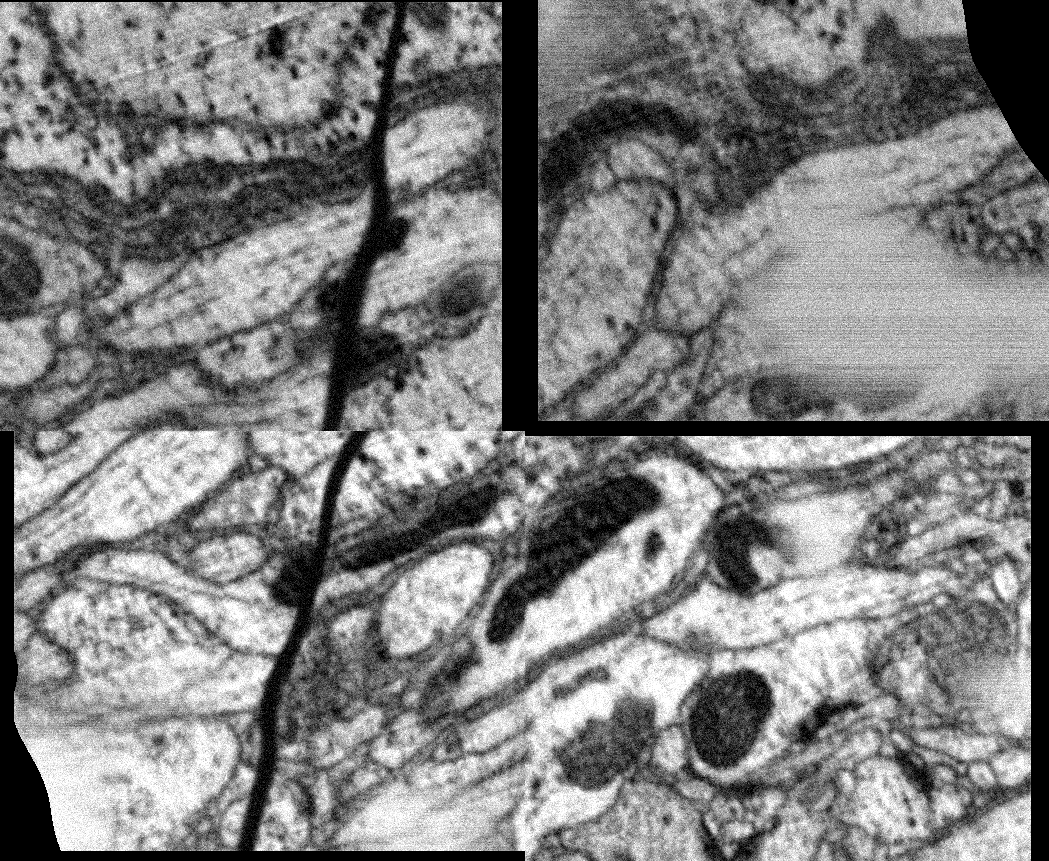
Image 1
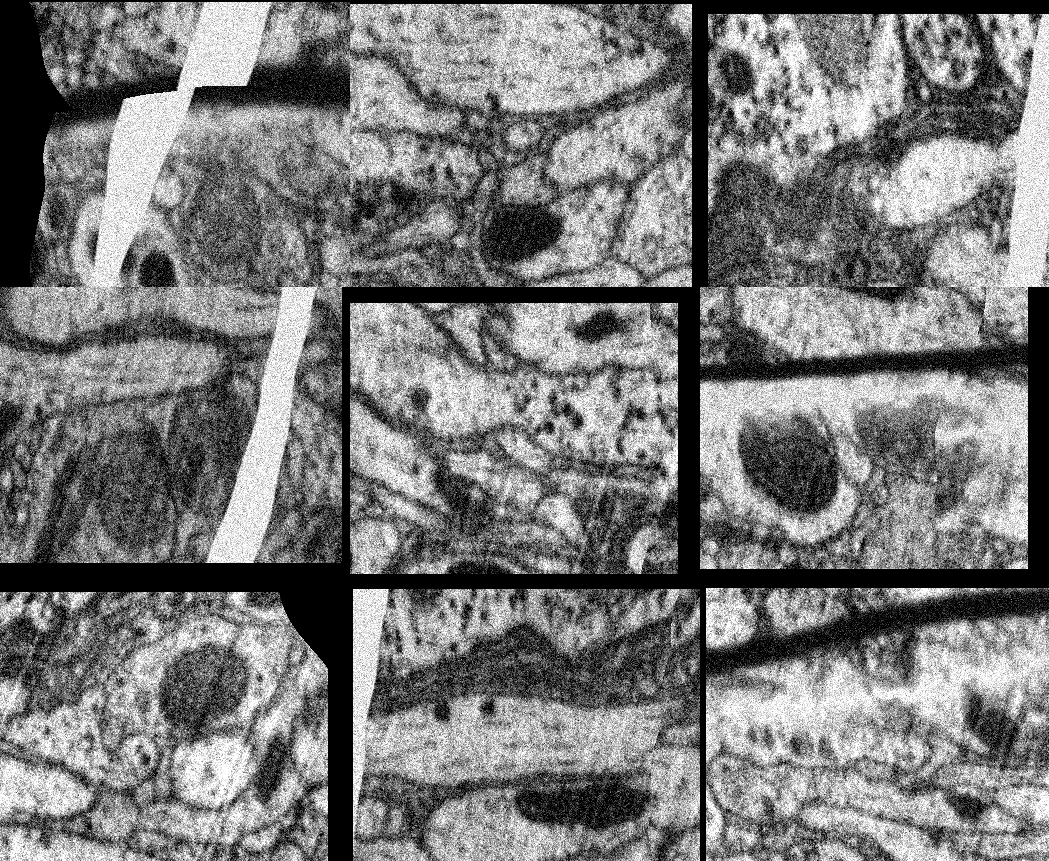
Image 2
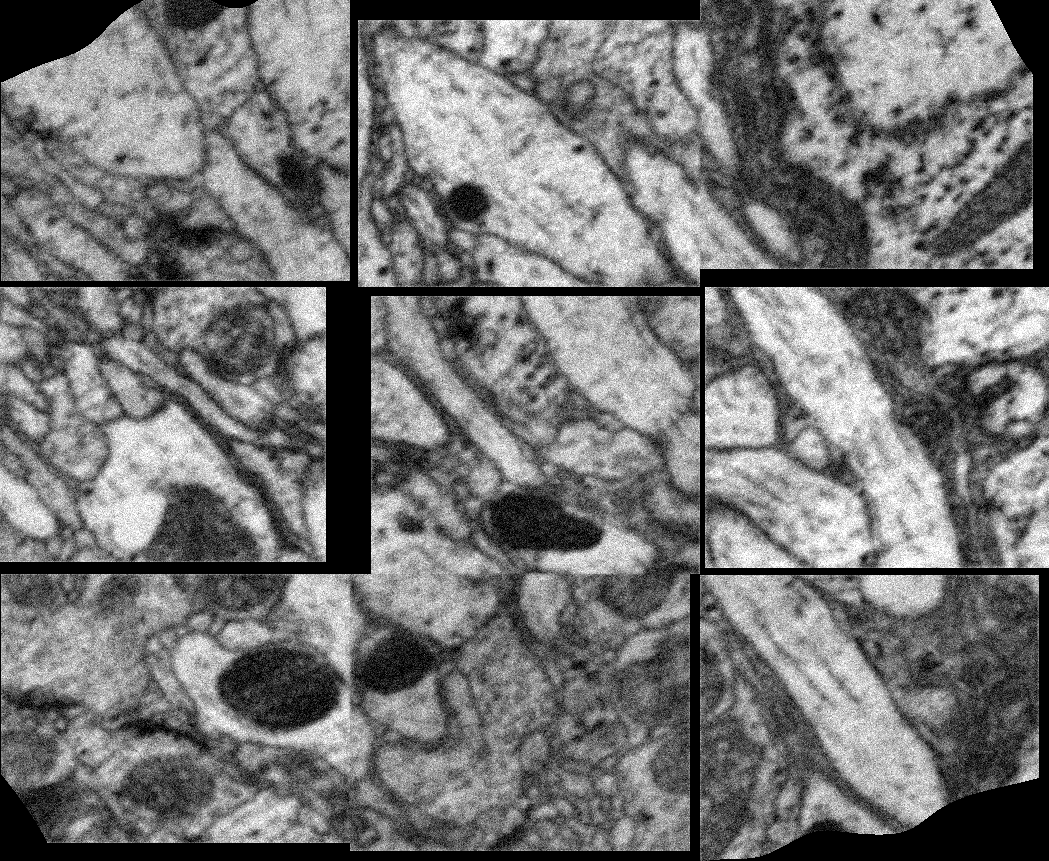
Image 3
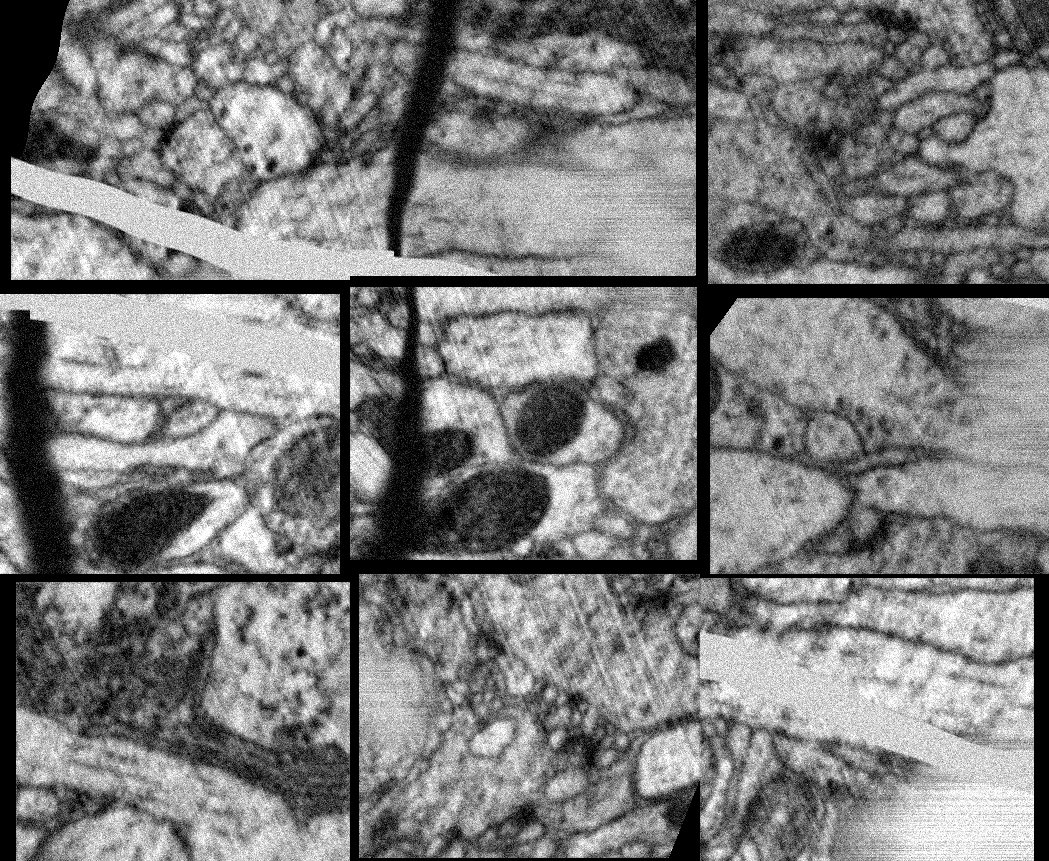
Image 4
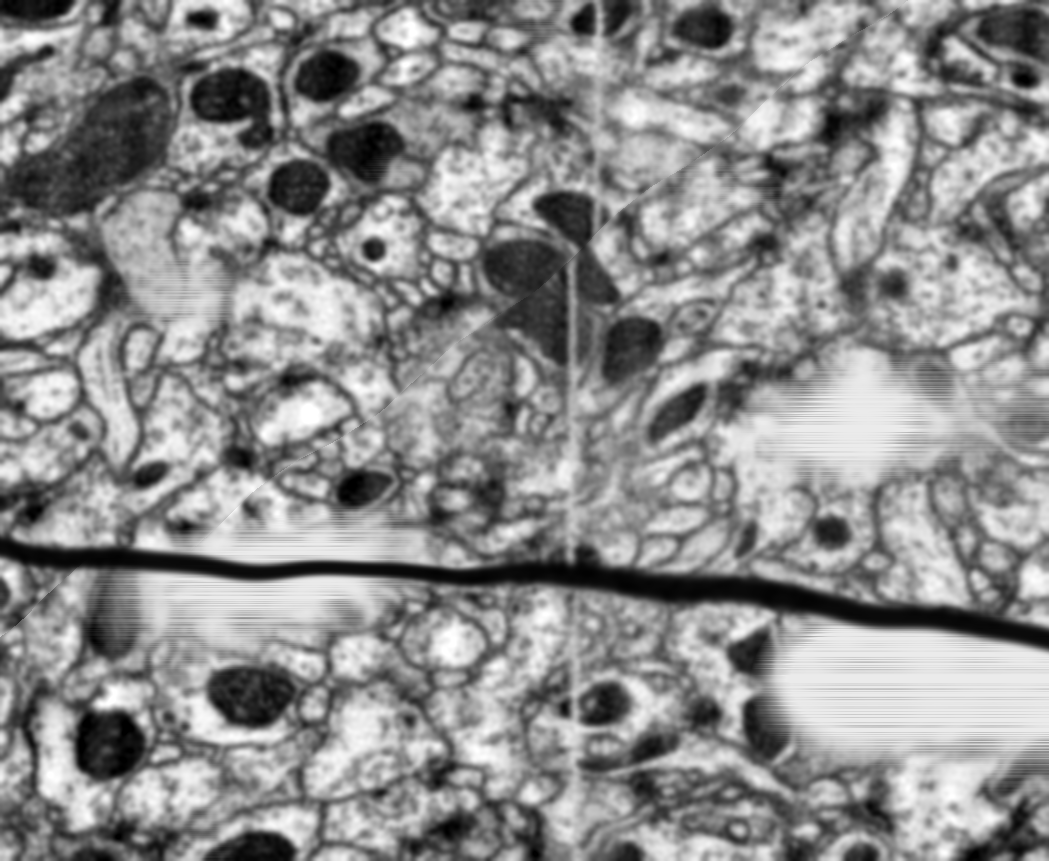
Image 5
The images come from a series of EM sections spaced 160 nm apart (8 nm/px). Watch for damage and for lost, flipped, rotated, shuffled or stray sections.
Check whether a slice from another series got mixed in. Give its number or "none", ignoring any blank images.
5

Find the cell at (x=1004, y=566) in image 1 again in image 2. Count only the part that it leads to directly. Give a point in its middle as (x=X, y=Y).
(x=167, y=191)

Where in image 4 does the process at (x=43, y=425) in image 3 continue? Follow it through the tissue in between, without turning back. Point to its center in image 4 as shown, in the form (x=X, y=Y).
(x=932, y=209)

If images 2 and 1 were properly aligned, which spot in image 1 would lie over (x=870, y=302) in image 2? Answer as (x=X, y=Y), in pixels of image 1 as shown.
(x=580, y=567)

